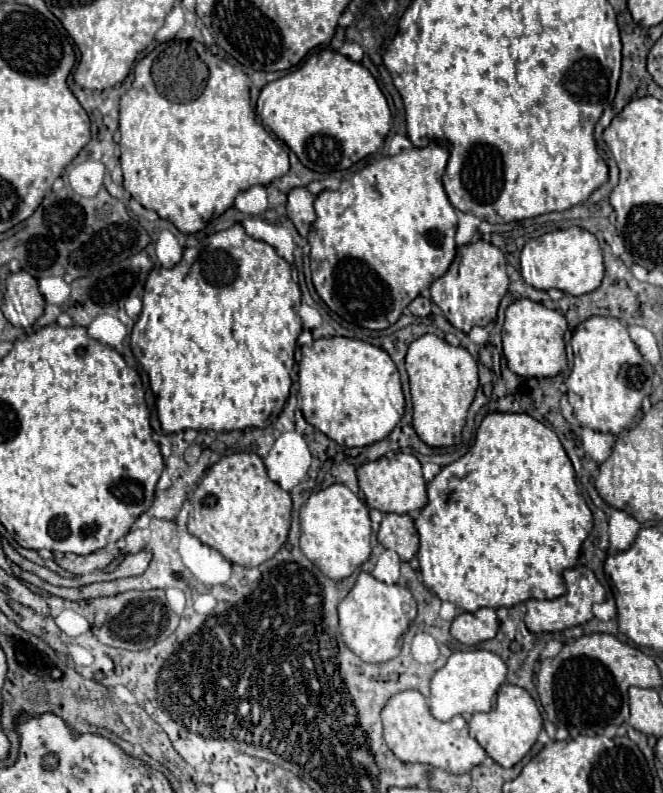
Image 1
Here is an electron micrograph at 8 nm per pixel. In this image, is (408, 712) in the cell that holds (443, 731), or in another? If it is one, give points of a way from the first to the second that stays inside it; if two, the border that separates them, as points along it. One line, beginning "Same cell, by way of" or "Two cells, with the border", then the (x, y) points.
Same cell, by way of (440, 734), (418, 730)

